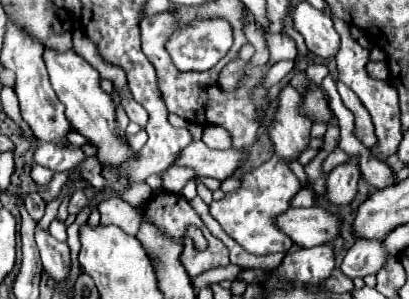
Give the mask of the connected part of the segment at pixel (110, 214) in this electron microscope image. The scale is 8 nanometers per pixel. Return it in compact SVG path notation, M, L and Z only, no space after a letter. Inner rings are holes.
M111 198L99 206L101 224L115 224L121 226L127 234L137 234L139 220L133 220L133 206L129 206L121 198Z

